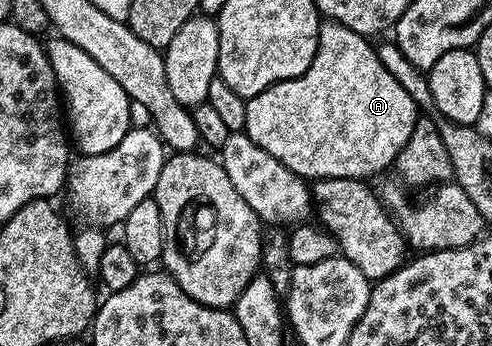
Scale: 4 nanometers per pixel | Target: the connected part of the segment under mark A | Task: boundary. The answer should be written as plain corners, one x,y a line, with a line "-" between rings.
326,20
317,33
317,50
311,67
307,67
303,75
275,83
267,87
267,91
246,100
247,123
243,132
302,179
370,179
388,165
390,168
396,162
397,153
407,147
407,139
411,139
411,131
415,131
419,110
411,95
407,95
398,80
383,67
376,48
369,44
370,38

